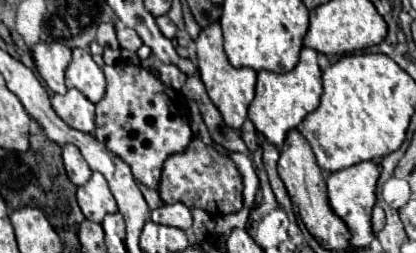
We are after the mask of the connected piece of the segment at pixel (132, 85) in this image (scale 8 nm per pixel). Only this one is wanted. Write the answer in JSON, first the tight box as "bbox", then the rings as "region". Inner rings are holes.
{"bbox":[94,61,194,189],"region":[[[130,61],[104,65],[108,89],[102,101],[96,103],[96,131],[94,137],[130,165],[138,183],[158,189],[164,161],[170,155],[182,153],[194,133],[188,123],[186,105],[180,95],[166,87],[154,73]]]}

